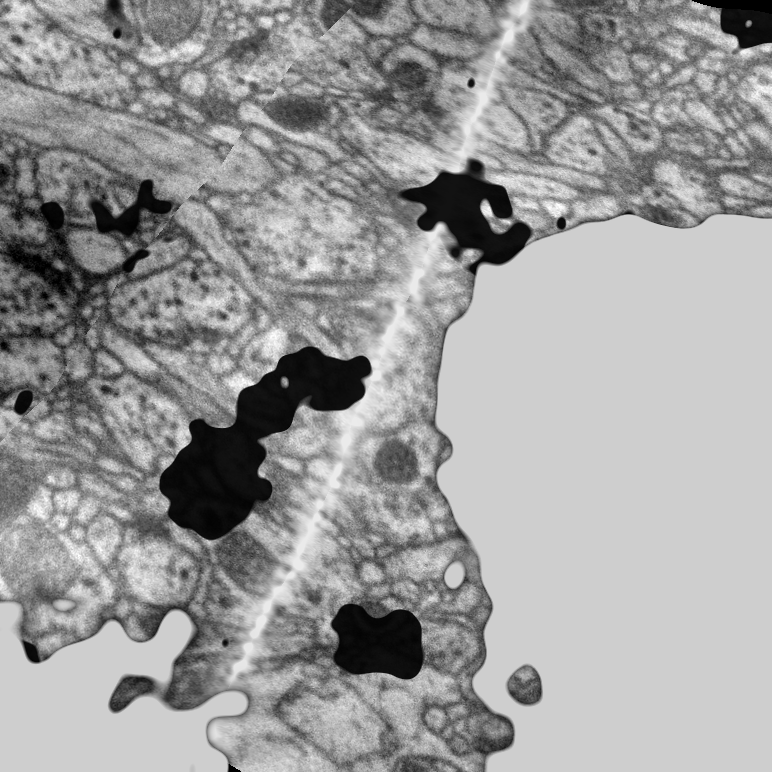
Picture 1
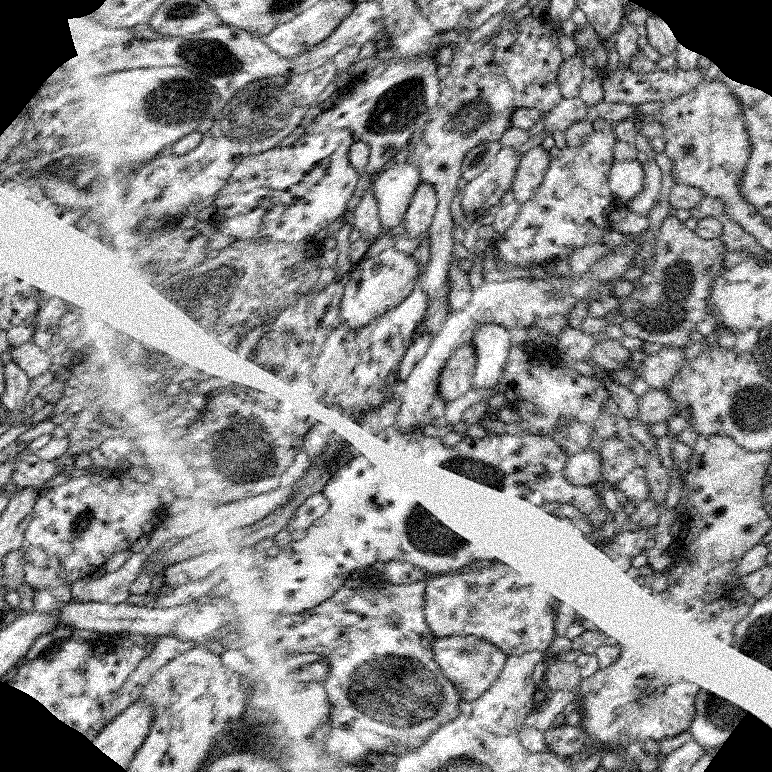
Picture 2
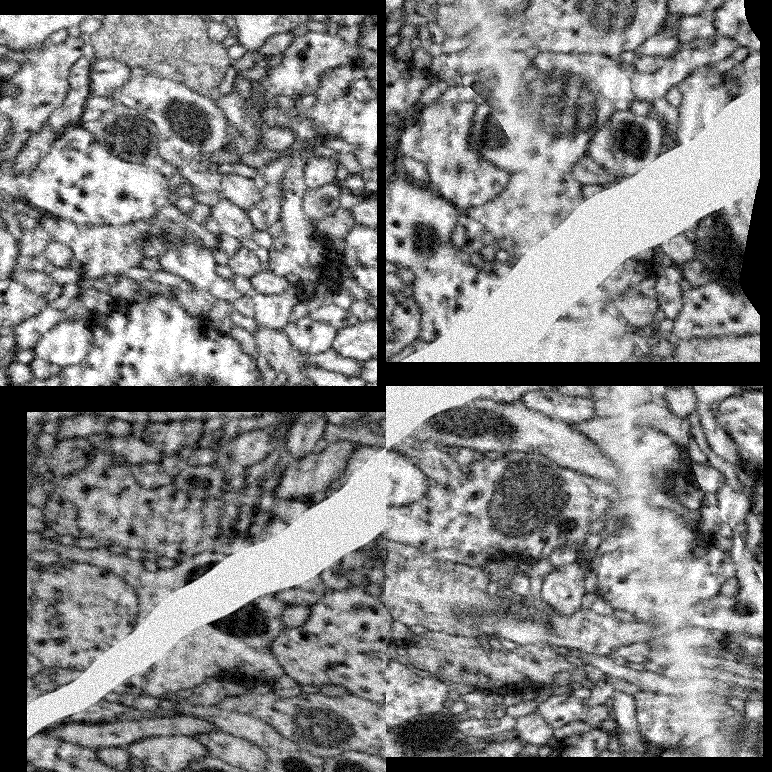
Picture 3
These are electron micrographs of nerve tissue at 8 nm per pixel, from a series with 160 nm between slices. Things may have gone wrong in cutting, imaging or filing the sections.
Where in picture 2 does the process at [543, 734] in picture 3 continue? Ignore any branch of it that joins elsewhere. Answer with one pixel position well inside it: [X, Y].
[32, 361]

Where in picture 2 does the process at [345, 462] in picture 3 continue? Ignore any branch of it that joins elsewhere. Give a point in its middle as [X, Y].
[417, 215]

